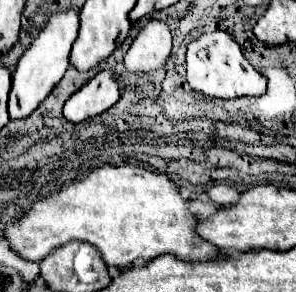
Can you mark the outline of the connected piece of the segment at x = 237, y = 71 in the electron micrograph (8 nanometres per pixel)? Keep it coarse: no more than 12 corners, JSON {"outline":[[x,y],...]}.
{"outline":[[215,30],[187,46],[187,82],[211,98],[261,96],[267,78]]}

